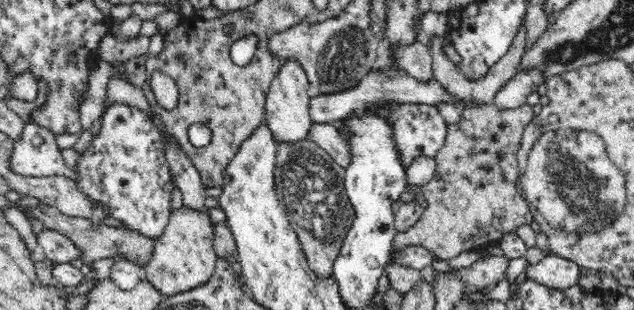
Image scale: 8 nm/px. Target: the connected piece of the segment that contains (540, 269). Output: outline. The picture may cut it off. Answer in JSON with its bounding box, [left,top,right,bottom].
[526,254,581,291]

